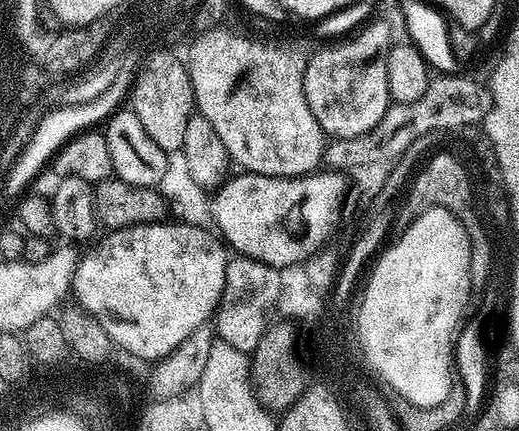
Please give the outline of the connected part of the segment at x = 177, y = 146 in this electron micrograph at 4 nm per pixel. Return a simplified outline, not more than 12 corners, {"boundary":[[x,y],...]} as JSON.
{"boundary":[[154,54],[130,108],[162,151],[179,154],[196,109],[188,66]]}

